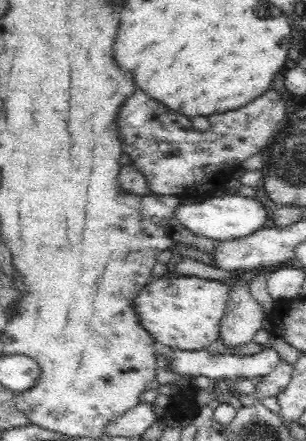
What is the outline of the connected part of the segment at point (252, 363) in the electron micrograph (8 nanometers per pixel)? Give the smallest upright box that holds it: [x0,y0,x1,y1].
[155,343,281,380]

